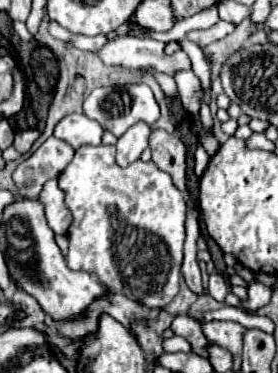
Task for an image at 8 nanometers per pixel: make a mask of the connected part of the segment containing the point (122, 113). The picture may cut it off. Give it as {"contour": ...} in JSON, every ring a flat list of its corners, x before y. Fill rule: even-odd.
{"contour":[[131,84,119,88,95,88,83,102,83,112,87,118,97,120,103,130,113,132,117,138,125,134,125,130,137,122,147,122,149,126,159,118,159,106,153,98,153,92,147,84]]}

